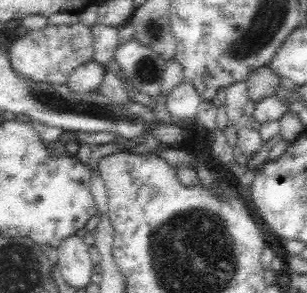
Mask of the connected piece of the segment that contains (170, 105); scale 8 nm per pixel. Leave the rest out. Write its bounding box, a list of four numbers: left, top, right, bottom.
[166,82,202,119]

